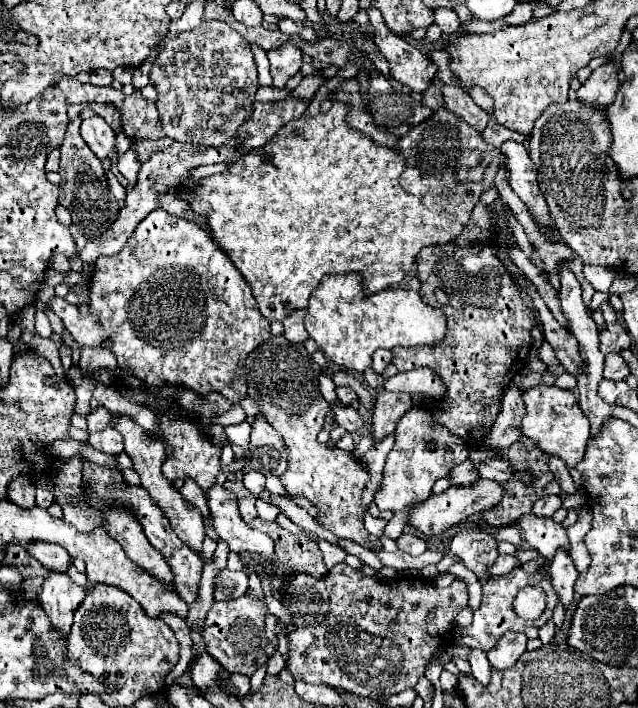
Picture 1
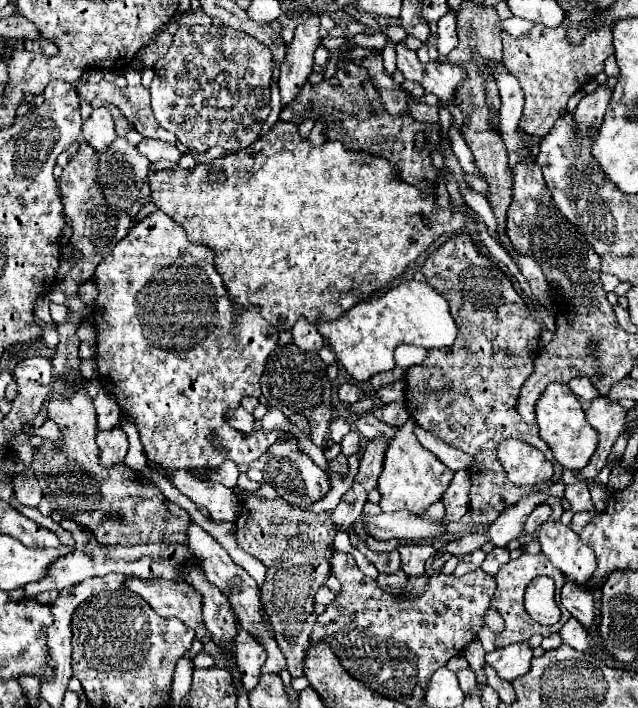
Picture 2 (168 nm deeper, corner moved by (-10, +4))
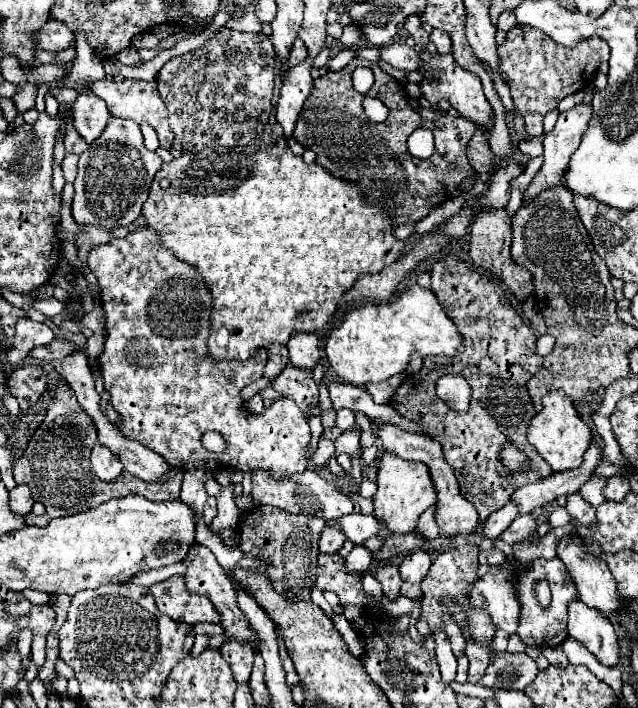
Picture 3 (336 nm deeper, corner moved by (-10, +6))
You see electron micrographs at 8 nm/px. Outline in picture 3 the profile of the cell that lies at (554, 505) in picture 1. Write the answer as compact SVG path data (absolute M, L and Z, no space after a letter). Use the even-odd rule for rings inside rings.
M520 514L502 534L500 538L508 544L516 544L516 542L524 542L524 540L530 540L534 536L538 528L538 522L532 514Z

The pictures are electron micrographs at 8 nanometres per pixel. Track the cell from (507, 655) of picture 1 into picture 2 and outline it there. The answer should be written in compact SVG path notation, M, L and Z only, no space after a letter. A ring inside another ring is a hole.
M528 642L496 648L494 652L486 654L486 662L496 670L498 678L506 682L514 682L516 678L524 676L530 670L530 660L532 660L532 650Z

